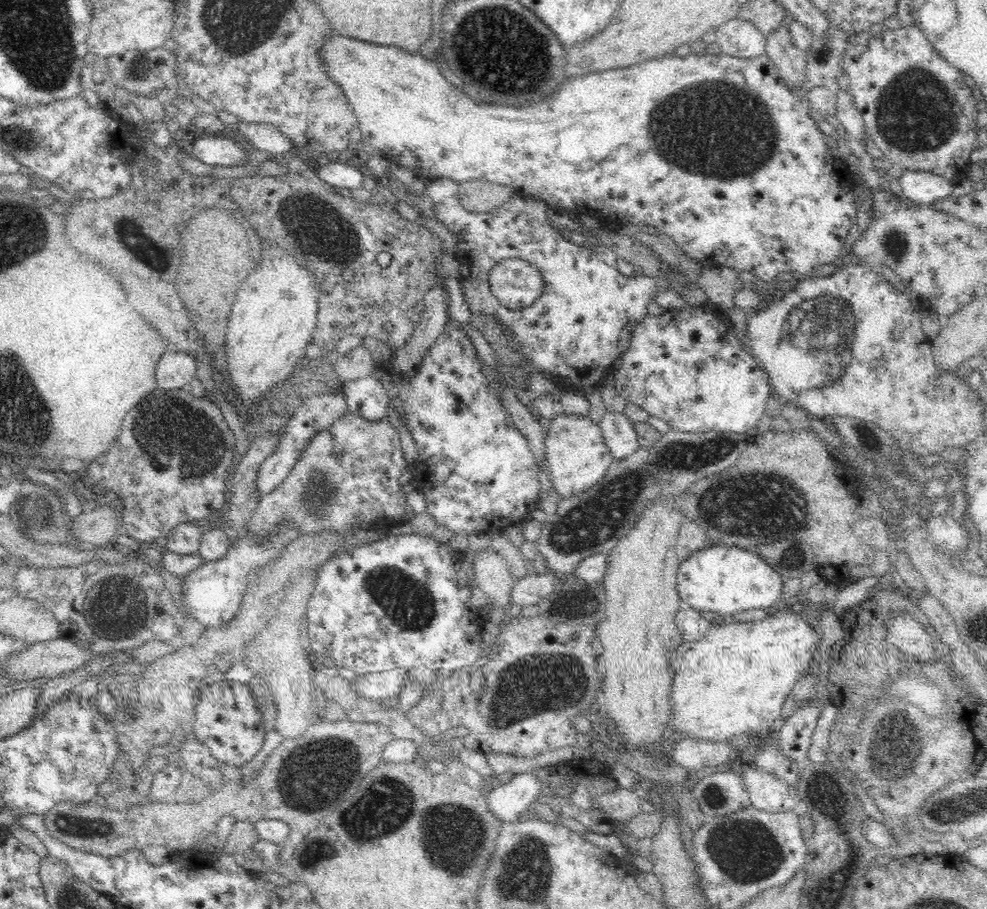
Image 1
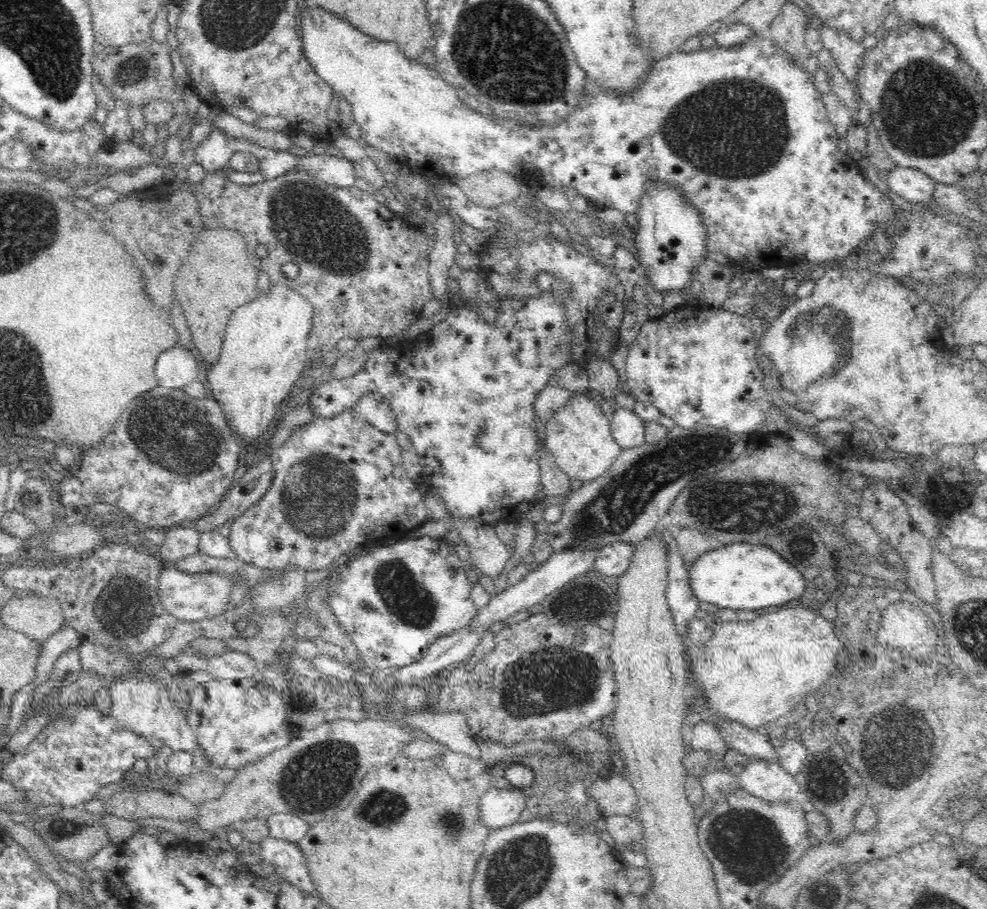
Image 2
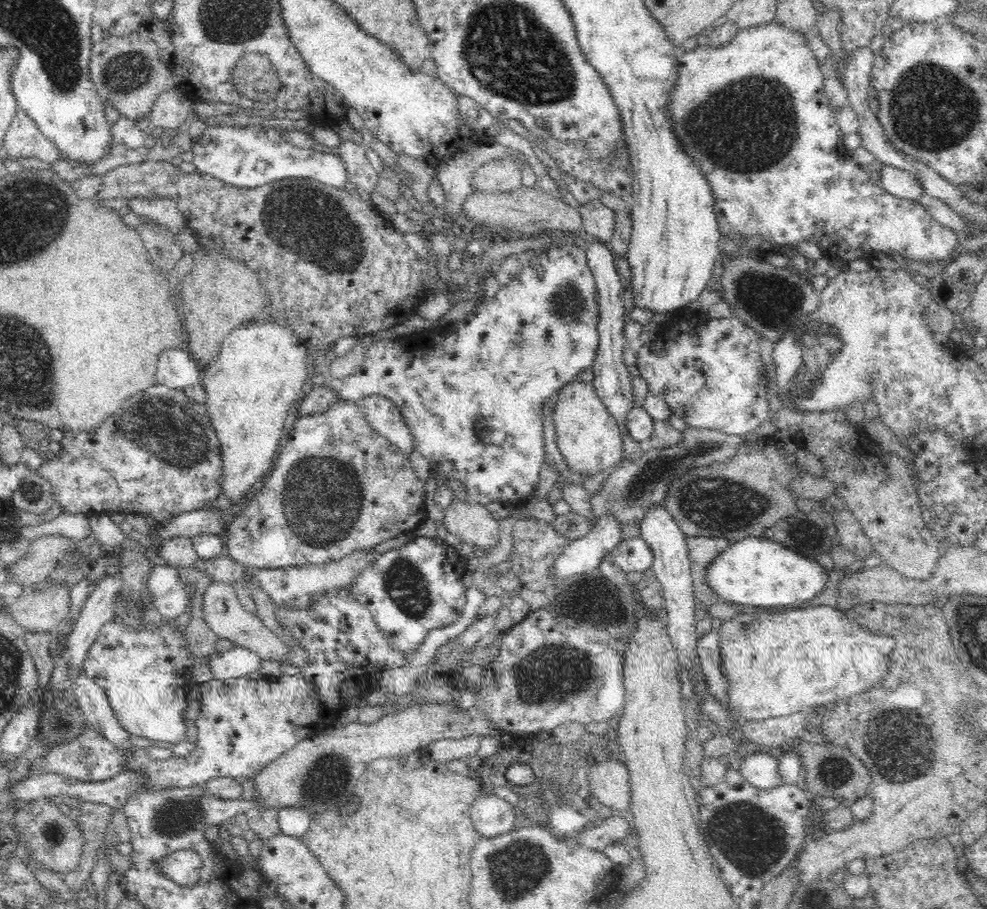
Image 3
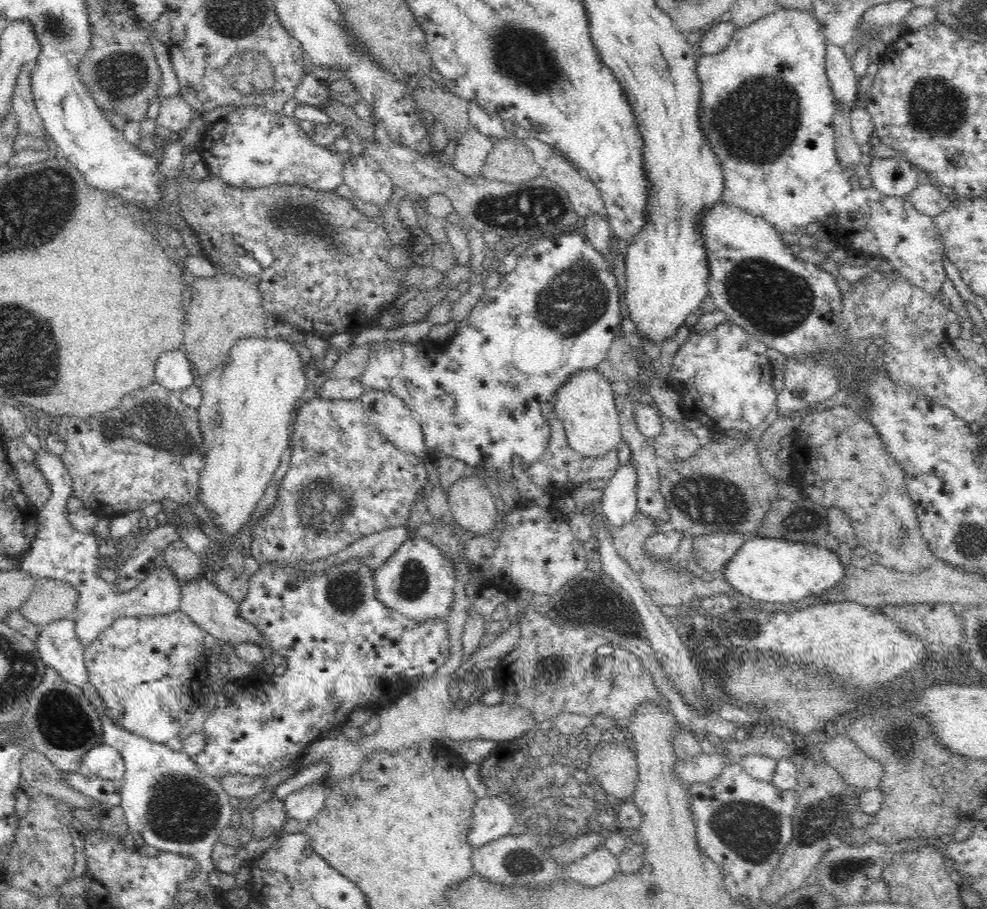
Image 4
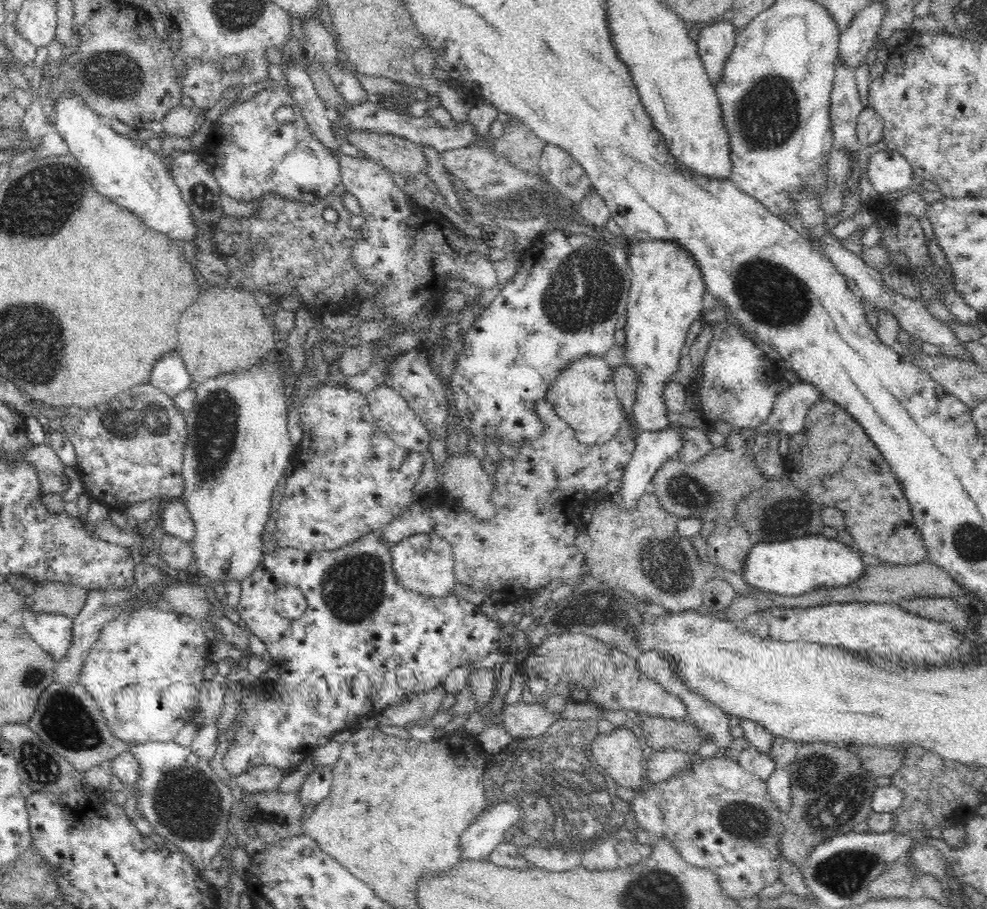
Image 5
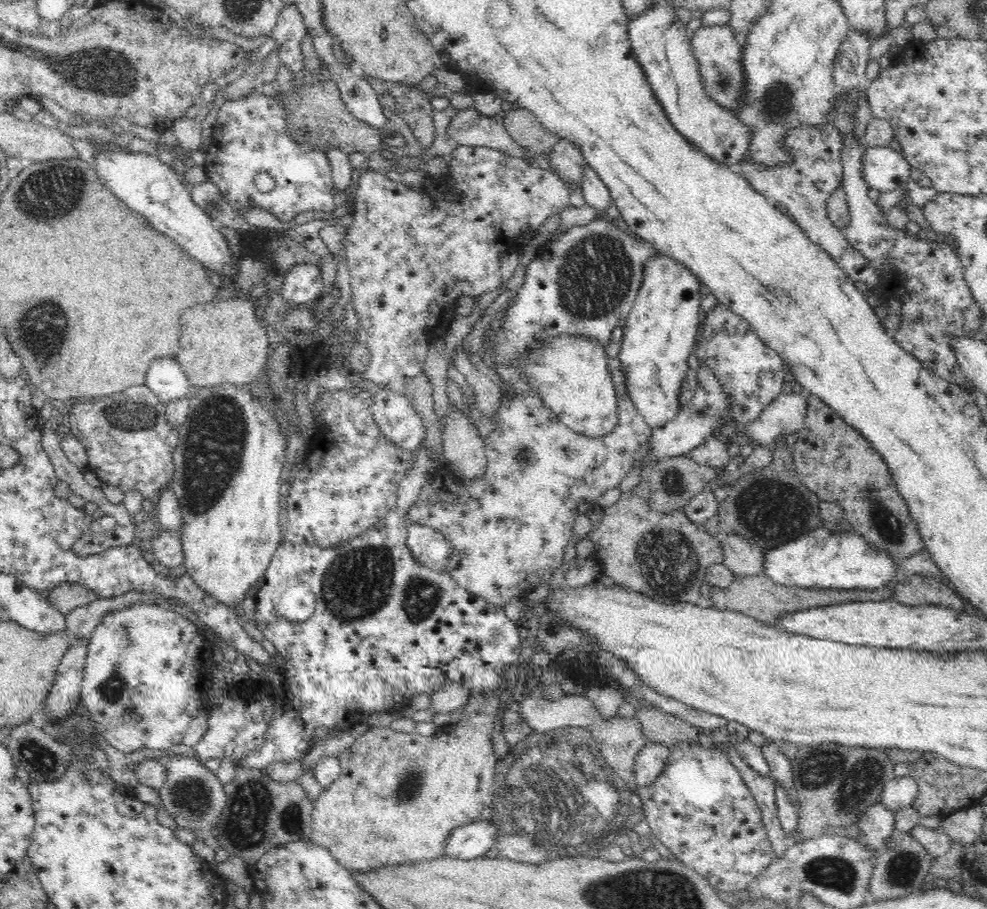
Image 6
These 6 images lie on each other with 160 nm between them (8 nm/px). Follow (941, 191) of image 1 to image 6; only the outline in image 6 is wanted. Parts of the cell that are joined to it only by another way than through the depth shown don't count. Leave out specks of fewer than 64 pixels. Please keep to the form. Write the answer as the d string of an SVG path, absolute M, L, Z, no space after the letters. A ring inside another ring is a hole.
M888 146L868 147L862 160L862 175L869 188L898 190L915 176L905 156Z

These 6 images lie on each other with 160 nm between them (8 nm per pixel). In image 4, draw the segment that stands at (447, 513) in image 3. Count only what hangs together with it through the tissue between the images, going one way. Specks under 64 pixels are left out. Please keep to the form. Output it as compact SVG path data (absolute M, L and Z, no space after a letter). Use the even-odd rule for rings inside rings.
M463 475L448 492L449 508L452 512L453 521L460 527L464 527L472 534L486 534L495 528L498 521L496 502L490 493L487 482L482 481L479 475L471 475L465 478Z

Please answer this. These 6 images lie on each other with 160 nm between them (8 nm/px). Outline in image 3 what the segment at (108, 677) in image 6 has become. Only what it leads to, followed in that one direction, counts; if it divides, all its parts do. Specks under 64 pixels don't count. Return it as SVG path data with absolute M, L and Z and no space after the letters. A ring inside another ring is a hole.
M167 620L160 627L137 630L111 621L102 626L90 647L83 672L106 691L124 730L148 740L178 744L187 740L182 712L188 706L186 690L192 682L193 666L194 656L189 651L185 633L177 630L173 620Z

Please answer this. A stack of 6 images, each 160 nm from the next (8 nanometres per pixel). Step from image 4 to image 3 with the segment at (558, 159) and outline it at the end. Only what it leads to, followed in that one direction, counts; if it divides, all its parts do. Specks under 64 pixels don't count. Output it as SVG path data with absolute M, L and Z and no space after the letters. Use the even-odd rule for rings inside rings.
M600 199L579 204L582 215L582 233L589 239L597 239L608 244L614 234L615 211L606 207Z

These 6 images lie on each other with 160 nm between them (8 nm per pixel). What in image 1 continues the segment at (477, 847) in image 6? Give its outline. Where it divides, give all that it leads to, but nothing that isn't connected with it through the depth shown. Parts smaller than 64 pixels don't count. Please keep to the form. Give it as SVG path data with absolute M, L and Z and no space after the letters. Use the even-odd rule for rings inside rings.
M534 773L515 774L512 780L495 784L488 791L488 809L502 823L516 821L540 794L540 779Z

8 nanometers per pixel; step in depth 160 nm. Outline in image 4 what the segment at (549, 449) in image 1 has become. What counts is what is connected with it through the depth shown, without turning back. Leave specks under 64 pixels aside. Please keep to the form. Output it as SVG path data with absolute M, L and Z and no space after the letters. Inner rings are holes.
M595 367L572 374L553 396L551 402L558 420L563 424L569 447L578 454L598 457L606 456L610 450L617 450L621 428L613 393L615 385Z

